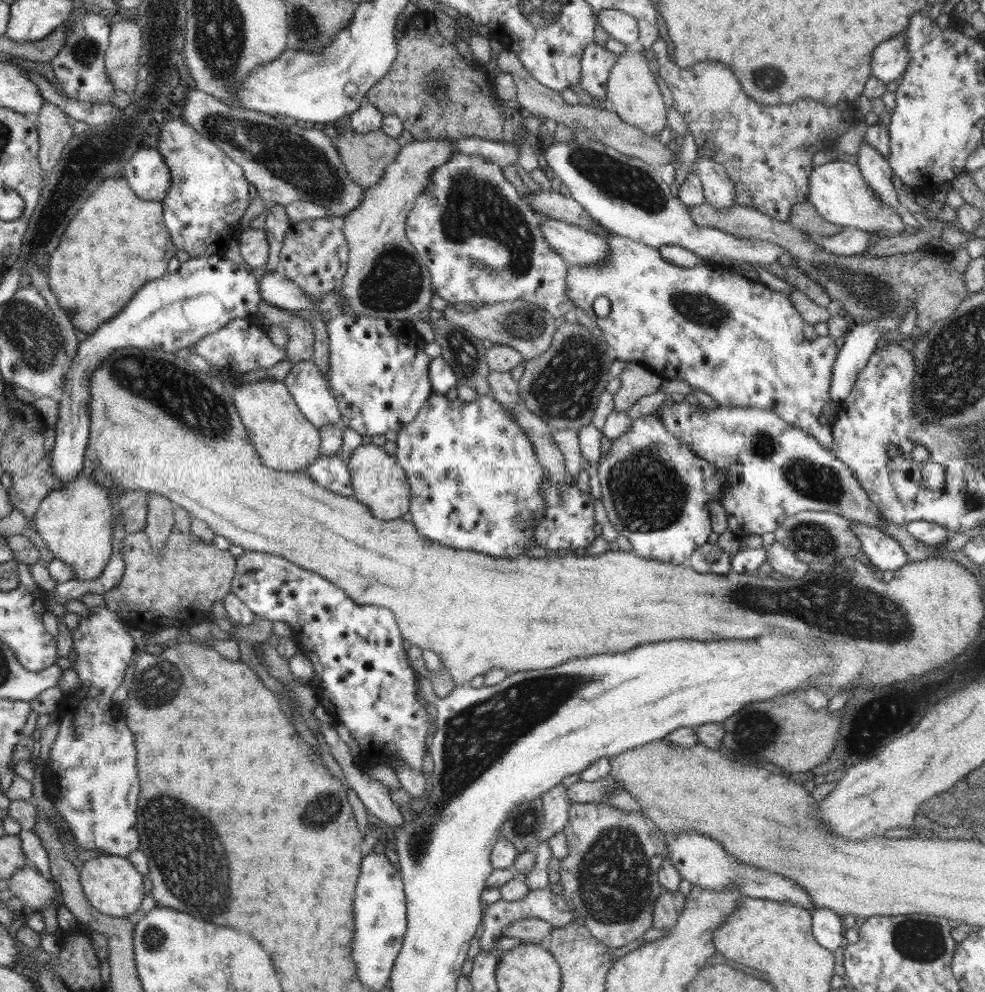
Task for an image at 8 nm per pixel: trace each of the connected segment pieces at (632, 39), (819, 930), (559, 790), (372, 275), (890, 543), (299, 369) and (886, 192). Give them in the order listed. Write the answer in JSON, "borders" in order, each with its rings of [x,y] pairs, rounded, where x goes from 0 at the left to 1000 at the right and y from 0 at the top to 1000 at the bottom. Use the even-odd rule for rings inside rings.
{"borders":[[[[621,8],[610,10],[605,14],[607,24],[620,38],[639,47],[648,48],[649,28],[645,18],[637,12]]],[[[835,915],[828,916],[823,920],[824,924],[824,942],[828,950],[839,956],[839,958],[848,959],[855,954],[857,945],[856,924],[849,921],[846,917]]],[[[572,791],[555,796],[550,802],[552,826],[550,837],[545,841],[545,850],[555,848],[577,831],[578,816],[581,810]]],[[[436,139],[430,142],[414,142],[407,147],[401,162],[392,167],[389,178],[380,188],[370,192],[364,208],[346,220],[345,227],[355,253],[351,277],[342,292],[347,298],[343,317],[359,316],[390,323],[419,324],[425,316],[436,311],[440,300],[439,281],[435,270],[428,265],[422,251],[413,241],[411,224],[413,216],[421,207],[423,198],[426,198],[436,185],[440,171],[455,163],[461,155],[462,149],[457,140]]],[[[864,526],[864,533],[871,541],[874,556],[879,558],[891,575],[910,577],[924,567],[914,548],[895,533],[872,526]]],[[[299,364],[287,386],[301,410],[322,432],[341,427],[346,422],[332,383],[317,364]]],[[[877,141],[870,155],[870,166],[889,198],[911,216],[910,210],[914,208],[914,204],[911,191],[906,186],[907,173],[901,159]]]]}

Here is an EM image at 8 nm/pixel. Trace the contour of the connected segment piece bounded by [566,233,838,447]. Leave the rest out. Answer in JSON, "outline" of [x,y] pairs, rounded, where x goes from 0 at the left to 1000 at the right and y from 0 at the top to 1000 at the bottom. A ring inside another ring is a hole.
{"outline":[[[617,235],[615,242],[618,255],[611,265],[597,269],[576,266],[575,288],[582,308],[591,311],[605,325],[625,361],[651,366],[671,382],[696,383],[702,391],[721,397],[732,410],[782,413],[800,427],[819,434],[835,450],[845,450],[844,432],[835,428],[830,419],[835,418],[838,409],[846,408],[842,395],[851,351],[842,338],[830,339],[825,329],[816,325],[799,297],[757,280],[743,266],[735,268],[720,263],[698,271],[678,265],[668,251],[640,242],[638,238]],[[608,298],[617,300],[621,311],[613,321],[607,320],[602,313],[603,302]],[[725,331],[729,331],[729,347],[703,343],[711,335],[721,339]]]}

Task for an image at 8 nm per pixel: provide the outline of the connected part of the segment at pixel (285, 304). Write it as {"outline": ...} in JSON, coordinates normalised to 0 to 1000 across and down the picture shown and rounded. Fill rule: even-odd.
{"outline":[[[284,271],[262,277],[262,294],[265,302],[281,310],[293,314],[317,311],[319,302],[311,298],[303,287],[295,284]]]}

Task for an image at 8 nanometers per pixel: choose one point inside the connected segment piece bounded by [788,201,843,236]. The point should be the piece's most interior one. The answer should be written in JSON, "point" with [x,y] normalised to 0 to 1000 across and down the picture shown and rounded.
{"point":[815,218]}

